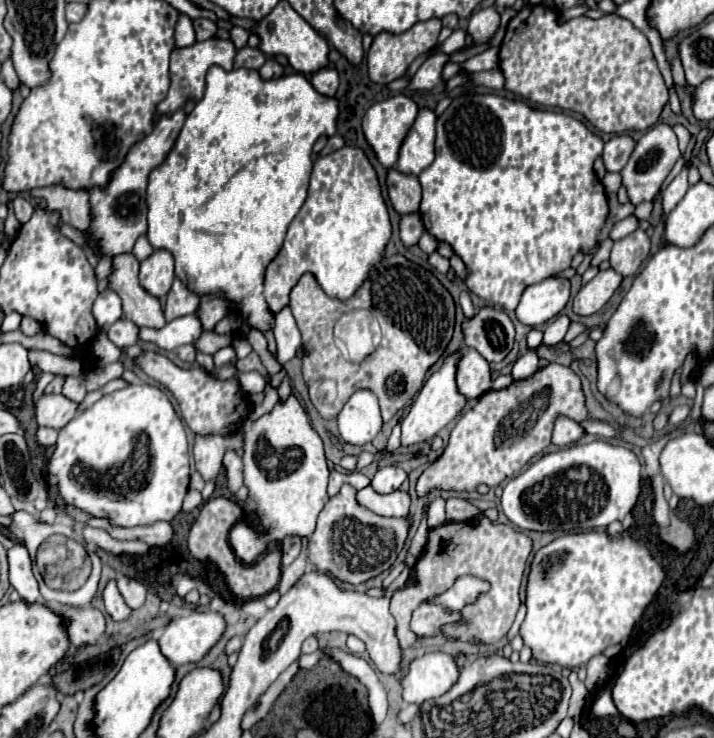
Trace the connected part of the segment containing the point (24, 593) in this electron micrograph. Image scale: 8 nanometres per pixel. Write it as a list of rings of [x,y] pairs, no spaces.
[[[20,544],[8,550],[8,564],[10,564],[10,584],[20,594],[26,604],[34,604],[40,600],[38,582],[32,576],[32,562],[28,550]]]

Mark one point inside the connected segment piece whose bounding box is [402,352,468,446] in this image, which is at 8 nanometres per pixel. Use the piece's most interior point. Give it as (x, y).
(439, 402)

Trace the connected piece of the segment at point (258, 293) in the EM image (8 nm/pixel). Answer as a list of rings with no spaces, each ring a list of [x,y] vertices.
[[[212,66],[208,70],[206,76],[206,92],[202,96],[202,100],[196,102],[194,110],[188,114],[174,148],[168,152],[166,160],[156,166],[150,172],[148,178],[148,190],[146,190],[146,206],[148,206],[148,240],[154,248],[164,248],[168,250],[174,260],[176,260],[176,276],[196,294],[212,294],[222,290],[226,294],[228,300],[234,300],[240,308],[240,314],[248,316],[248,324],[252,328],[258,330],[268,330],[274,326],[274,314],[268,310],[264,296],[262,296],[262,280],[264,280],[264,270],[266,266],[274,260],[274,256],[278,254],[286,230],[290,226],[290,222],[294,220],[294,216],[298,214],[298,210],[302,208],[302,204],[306,202],[308,196],[308,180],[310,180],[310,170],[312,170],[312,146],[320,136],[334,136],[336,132],[336,124],[338,124],[338,116],[340,116],[340,104],[334,96],[324,96],[320,92],[314,90],[314,86],[310,84],[310,80],[304,74],[286,74],[280,78],[272,78],[272,80],[264,80],[258,70],[248,70],[248,68],[236,68],[226,72],[220,66]]]

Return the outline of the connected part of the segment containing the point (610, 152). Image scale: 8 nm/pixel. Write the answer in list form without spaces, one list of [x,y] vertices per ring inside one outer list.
[[[612,136],[602,152],[604,166],[608,172],[620,172],[624,164],[628,162],[628,156],[632,154],[634,142],[630,136]]]

